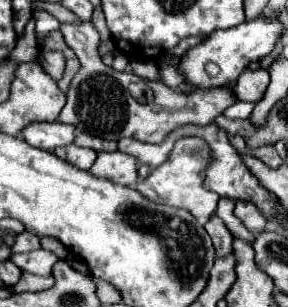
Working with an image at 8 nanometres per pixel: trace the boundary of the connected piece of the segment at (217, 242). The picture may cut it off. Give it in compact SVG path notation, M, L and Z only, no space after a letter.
M212 216L208 222L206 222L206 232L210 234L212 238L212 244L216 248L216 258L224 258L232 252L232 234L230 230L226 228L226 224L218 218L218 216Z

